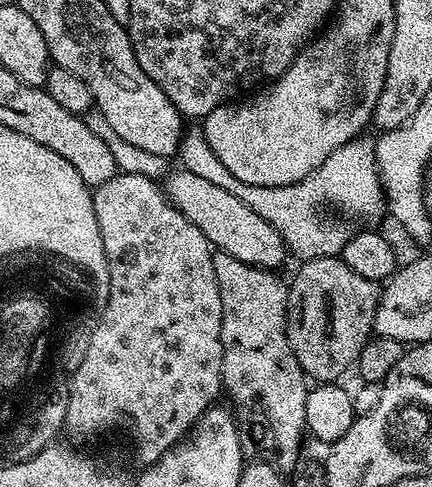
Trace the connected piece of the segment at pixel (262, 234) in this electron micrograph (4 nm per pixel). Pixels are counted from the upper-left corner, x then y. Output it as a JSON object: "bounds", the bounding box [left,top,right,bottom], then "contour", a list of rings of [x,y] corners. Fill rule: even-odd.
{"bounds":[165,167,289,271],"contour":[[[182,167],[176,169],[176,173],[168,179],[167,185],[165,184],[167,200],[177,207],[181,215],[185,215],[185,219],[189,219],[189,223],[197,227],[197,231],[201,231],[201,235],[205,235],[205,239],[212,247],[218,252],[233,255],[233,259],[241,259],[241,263],[249,263],[253,267],[272,271],[280,268],[278,265],[289,257],[287,244],[283,242],[283,236],[273,231],[273,227],[265,223],[265,219],[261,219],[261,215],[257,215],[250,207],[245,207],[245,203],[241,203],[237,195],[229,195],[225,187],[217,187],[217,183],[209,183],[209,179],[201,179],[201,175],[193,175],[193,171],[188,169]]]}

